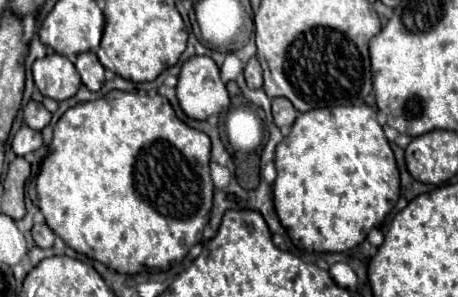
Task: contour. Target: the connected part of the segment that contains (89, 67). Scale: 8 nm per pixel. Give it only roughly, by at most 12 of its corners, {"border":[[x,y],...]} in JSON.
{"border":[[83,52],[75,68],[91,92],[105,82],[105,68],[95,52]]}

